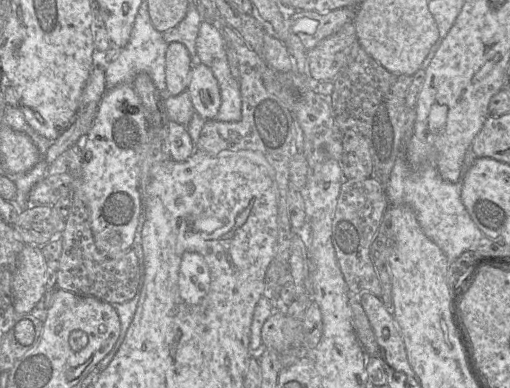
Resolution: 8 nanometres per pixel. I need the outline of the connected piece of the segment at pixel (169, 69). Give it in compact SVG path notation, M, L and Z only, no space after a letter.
M179 42L169 43L165 54L166 91L176 96L186 91L192 71L192 59L187 48Z

